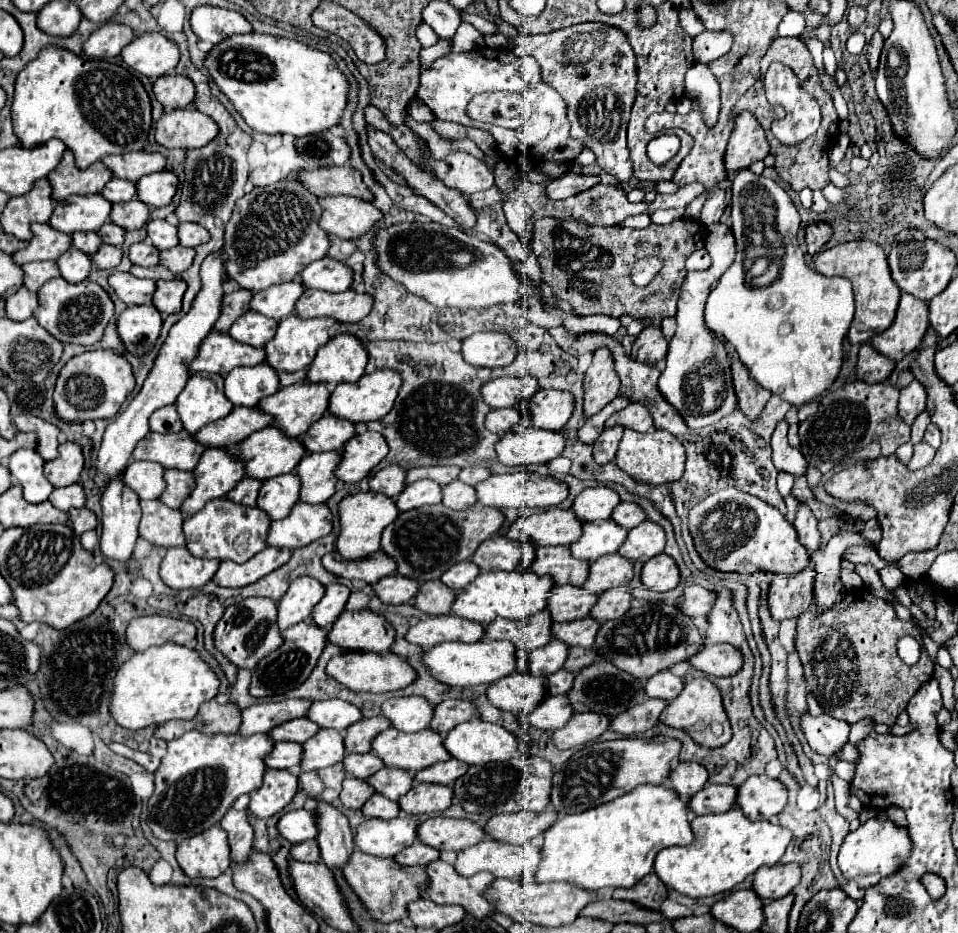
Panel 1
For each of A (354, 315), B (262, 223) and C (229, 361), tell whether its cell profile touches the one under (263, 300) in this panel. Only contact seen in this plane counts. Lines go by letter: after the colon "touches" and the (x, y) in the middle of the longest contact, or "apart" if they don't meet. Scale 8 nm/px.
A: touches (297, 300)
B: touches (275, 284)
C: apart

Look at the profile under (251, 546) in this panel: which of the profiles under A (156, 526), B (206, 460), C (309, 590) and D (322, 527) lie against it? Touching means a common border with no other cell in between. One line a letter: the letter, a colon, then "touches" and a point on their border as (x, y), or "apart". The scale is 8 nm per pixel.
A: touches (182, 532)
B: touches (205, 505)
C: apart
D: touches (267, 533)

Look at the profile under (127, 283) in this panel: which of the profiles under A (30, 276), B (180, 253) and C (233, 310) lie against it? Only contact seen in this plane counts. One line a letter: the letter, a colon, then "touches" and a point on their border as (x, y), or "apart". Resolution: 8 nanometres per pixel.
A: apart
B: apart
C: apart

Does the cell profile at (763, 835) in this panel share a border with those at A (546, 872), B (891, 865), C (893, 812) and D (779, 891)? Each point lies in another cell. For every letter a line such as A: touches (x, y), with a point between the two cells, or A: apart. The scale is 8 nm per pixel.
A: touches (675, 845)
B: apart
C: apart
D: touches (762, 866)

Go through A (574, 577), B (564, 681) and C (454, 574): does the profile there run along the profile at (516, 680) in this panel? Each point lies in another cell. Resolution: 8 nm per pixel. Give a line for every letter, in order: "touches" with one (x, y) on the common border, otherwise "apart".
A: apart
B: touches (545, 686)
C: apart

